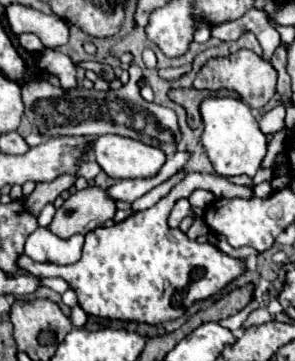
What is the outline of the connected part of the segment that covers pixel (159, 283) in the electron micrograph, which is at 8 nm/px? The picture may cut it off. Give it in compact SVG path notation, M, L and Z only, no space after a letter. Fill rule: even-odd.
M272 167L272 169L260 169L258 173L256 173L256 177L252 177L252 183L250 185L234 185L234 183L230 183L226 177L218 177L218 175L202 175L202 173L186 173L186 177L178 183L178 185L174 185L174 189L170 191L170 195L166 195L164 199L160 199L154 207L150 207L150 209L146 209L146 211L138 211L138 213L132 213L128 219L124 219L124 221L120 221L120 223L114 223L114 225L110 225L110 227L98 227L98 229L94 229L94 231L90 231L88 235L86 235L86 243L84 243L84 251L82 251L82 257L80 257L80 261L76 261L76 263L72 263L72 265L52 265L52 263L36 263L36 261L32 261L30 257L26 257L24 253L16 259L16 267L18 269L22 269L22 271L26 271L26 273L32 273L32 275L38 275L38 277L62 277L62 279L66 279L68 281L68 285L76 291L76 295L78 295L78 303L80 303L80 307L88 313L88 315L94 315L94 317L108 317L108 319L120 319L120 321L140 321L140 323L148 323L148 325L160 325L160 323L164 323L164 321L172 321L172 319L178 319L178 317L182 317L184 315L184 311L194 303L194 301L200 301L200 299L208 299L210 295L214 295L214 293L218 293L220 289L224 289L232 279L236 279L238 275L242 275L244 273L244 263L242 263L242 259L234 259L234 257L228 257L228 255L224 255L222 251L218 251L214 245L210 245L210 243L198 243L198 241L192 241L192 239L188 239L186 237L186 233L182 233L180 229L172 229L172 227L168 227L168 216L174 207L174 203L180 199L180 197L188 197L194 189L210 189L216 197L244 197L244 199L248 199L248 197L254 197L254 187L256 185L260 185L262 181L266 181L266 179L272 179L272 171L274 171L276 167Z

